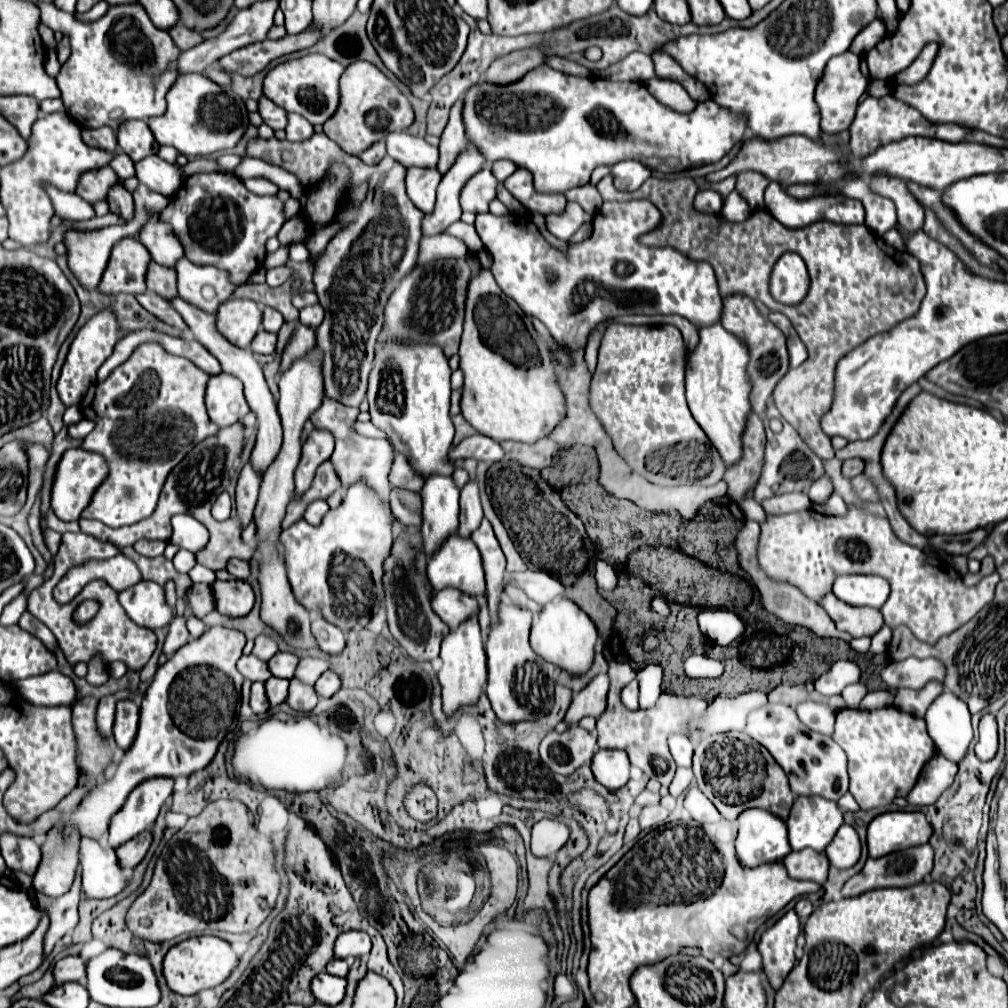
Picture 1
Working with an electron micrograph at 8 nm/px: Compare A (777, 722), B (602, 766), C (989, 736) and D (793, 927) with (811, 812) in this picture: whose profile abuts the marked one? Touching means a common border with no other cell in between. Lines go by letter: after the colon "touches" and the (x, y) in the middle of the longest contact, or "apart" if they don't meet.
A: touches (818, 795)
B: apart
C: apart
D: apart

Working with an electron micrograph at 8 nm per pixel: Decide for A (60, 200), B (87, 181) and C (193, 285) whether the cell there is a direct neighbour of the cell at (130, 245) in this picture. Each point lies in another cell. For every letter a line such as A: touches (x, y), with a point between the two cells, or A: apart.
A: apart
B: apart
C: apart

